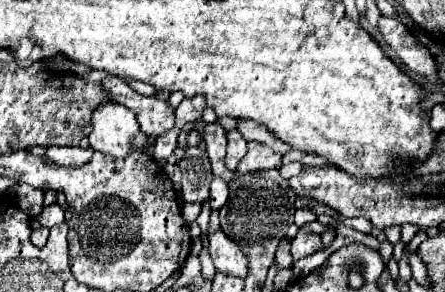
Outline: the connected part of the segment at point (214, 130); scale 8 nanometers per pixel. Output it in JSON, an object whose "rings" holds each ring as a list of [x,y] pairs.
{"rings":[[[212,122],[212,124],[204,124],[202,136],[204,136],[204,142],[208,146],[208,156],[210,156],[210,162],[212,162],[212,172],[216,176],[224,178],[226,182],[230,182],[234,174],[228,172],[228,168],[224,166],[224,156],[226,156],[226,146],[228,146],[226,130],[218,122]]]}

